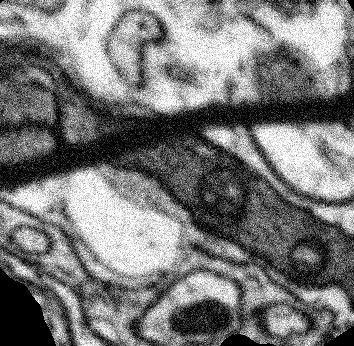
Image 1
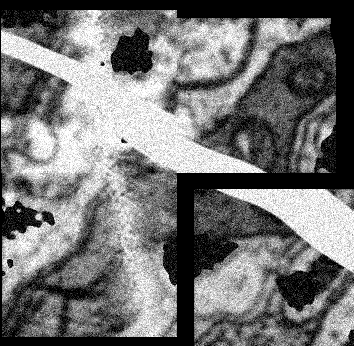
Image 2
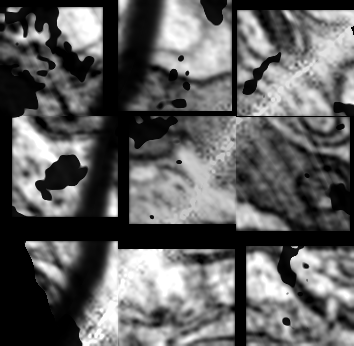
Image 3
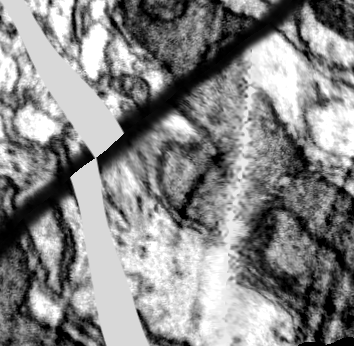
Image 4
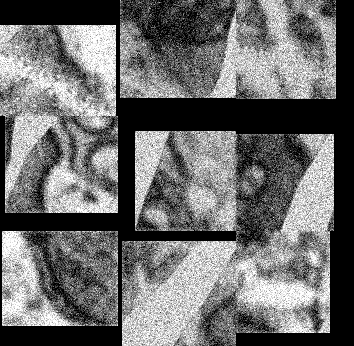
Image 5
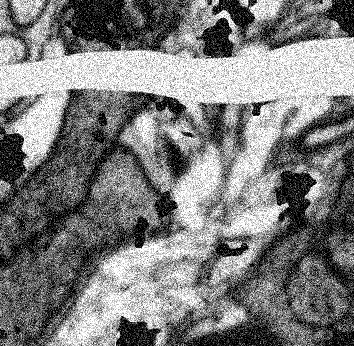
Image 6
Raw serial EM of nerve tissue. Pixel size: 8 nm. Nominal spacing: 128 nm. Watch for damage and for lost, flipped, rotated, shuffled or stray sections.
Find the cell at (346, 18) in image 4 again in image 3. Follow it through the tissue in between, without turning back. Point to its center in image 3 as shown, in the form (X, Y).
(270, 26)

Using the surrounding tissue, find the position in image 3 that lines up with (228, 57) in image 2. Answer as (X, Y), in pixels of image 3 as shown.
(257, 266)

